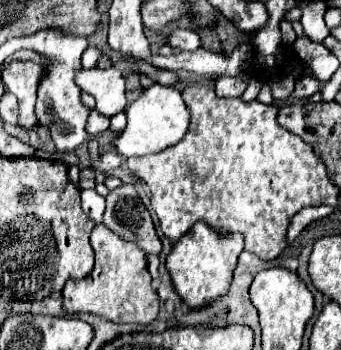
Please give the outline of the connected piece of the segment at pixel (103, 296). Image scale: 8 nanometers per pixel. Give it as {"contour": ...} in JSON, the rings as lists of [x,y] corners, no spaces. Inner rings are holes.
{"contour":[[[102,223],[94,227],[90,243],[96,255],[96,265],[90,277],[64,285],[64,311],[70,315],[92,313],[112,323],[150,325],[158,317],[158,293],[150,285],[152,277],[148,273],[146,253],[136,243],[122,239]]]}

